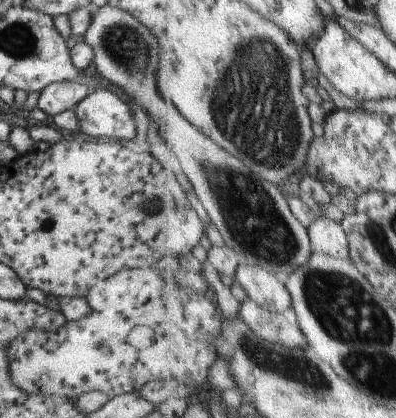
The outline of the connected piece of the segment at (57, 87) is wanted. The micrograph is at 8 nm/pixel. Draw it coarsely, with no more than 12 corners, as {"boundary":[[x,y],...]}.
{"boundary":[[79,80],[55,81],[36,105],[54,116],[75,108],[88,94]]}

